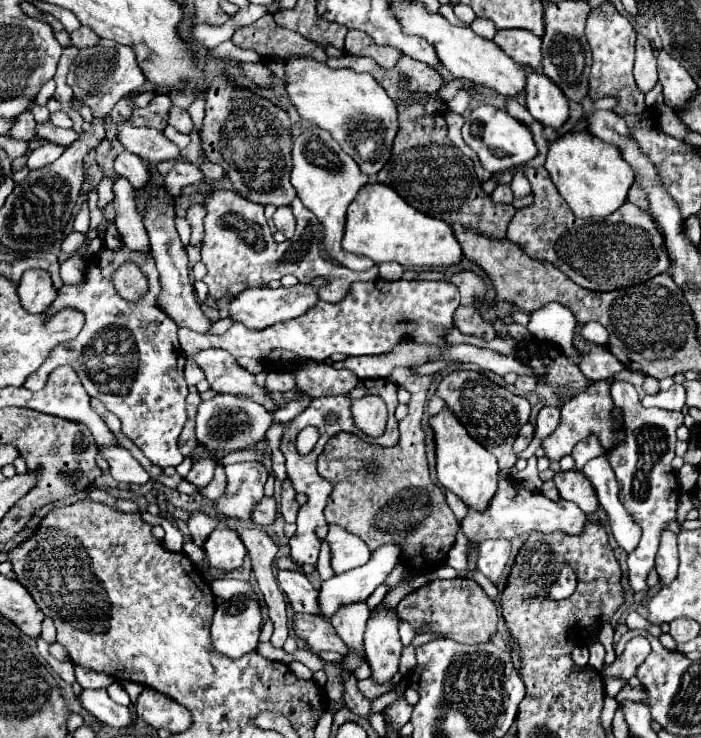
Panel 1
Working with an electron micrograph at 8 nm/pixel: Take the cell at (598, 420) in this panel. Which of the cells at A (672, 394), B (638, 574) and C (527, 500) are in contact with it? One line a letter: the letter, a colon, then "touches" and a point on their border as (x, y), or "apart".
A: apart
B: touches (611, 397)
C: apart

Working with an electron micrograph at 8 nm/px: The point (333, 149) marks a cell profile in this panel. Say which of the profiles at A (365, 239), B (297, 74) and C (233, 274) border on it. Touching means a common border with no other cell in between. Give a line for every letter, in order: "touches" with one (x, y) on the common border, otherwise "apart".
A: touches (345, 225)
B: touches (342, 149)
C: touches (316, 217)

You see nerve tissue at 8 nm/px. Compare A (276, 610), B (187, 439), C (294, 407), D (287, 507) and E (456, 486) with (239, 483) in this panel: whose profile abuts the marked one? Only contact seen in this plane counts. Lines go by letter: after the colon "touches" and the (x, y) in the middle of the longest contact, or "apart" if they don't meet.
A: touches (231, 518)
B: apart
C: apart
D: apart
E: apart

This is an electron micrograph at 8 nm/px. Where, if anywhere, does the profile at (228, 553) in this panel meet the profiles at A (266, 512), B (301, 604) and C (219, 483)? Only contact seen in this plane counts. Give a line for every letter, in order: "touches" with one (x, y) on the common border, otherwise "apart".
A: apart
B: apart
C: apart

